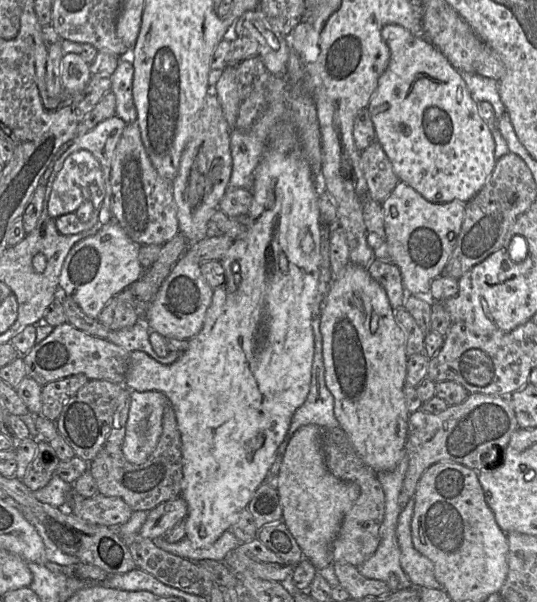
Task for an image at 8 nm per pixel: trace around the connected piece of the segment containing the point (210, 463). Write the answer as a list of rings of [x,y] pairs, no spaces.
[[[281,120],[271,129],[263,156],[255,170],[254,183],[251,189],[253,202],[249,215],[253,224],[244,236],[234,240],[227,253],[221,259],[225,272],[225,282],[214,289],[212,302],[207,310],[201,331],[191,338],[187,350],[170,365],[164,365],[142,351],[130,352],[129,369],[125,386],[131,391],[159,391],[165,394],[176,415],[182,442],[182,493],[188,507],[185,517],[186,538],[194,548],[211,546],[236,521],[237,515],[247,508],[255,491],[265,482],[275,460],[278,447],[283,442],[295,411],[305,402],[311,382],[314,356],[314,333],[312,326],[312,305],[318,287],[321,265],[321,224],[319,210],[319,194],[313,180],[312,171],[306,160],[296,128],[293,124]]]

